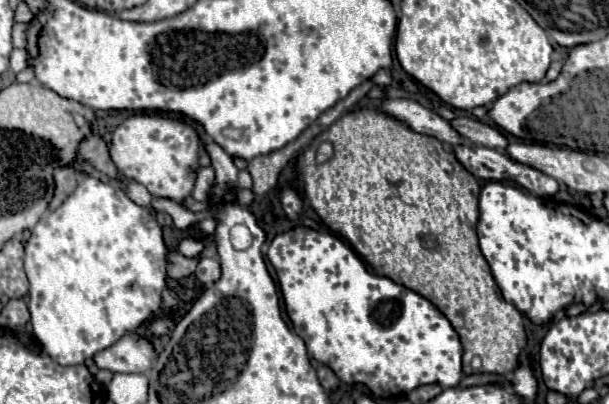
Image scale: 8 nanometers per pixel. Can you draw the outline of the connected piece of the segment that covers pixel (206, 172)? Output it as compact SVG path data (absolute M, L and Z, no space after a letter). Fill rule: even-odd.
M211 166L201 168L197 172L192 198L197 201L205 201L214 182L214 170Z

